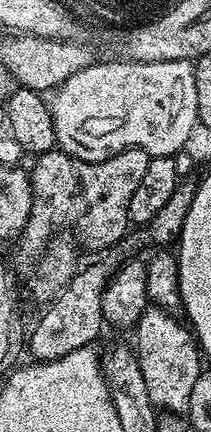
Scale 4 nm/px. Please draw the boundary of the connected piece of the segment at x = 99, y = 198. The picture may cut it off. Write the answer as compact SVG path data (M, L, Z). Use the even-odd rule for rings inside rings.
M127 148L118 154L114 154L105 160L98 162L86 162L74 158L70 154L53 150L42 153L35 157L36 165L30 168L30 179L32 182L32 213L26 222L22 235L19 237L20 248L28 256L39 257L56 235L56 228L63 226L67 220L76 220L76 232L92 248L107 250L119 245L120 241L130 231L128 211L130 210L130 198L134 194L138 182L146 174L146 166L150 166L152 157L144 148Z

